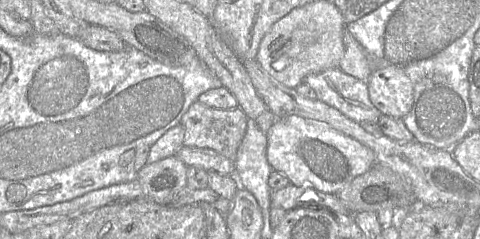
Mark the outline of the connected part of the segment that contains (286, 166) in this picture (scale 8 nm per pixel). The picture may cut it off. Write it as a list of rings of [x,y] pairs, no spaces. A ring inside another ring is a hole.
[[[295,115],[277,119],[269,128],[266,137],[267,160],[271,168],[285,175],[296,186],[311,186],[325,193],[336,194],[376,164],[374,152],[369,147],[317,120]]]

